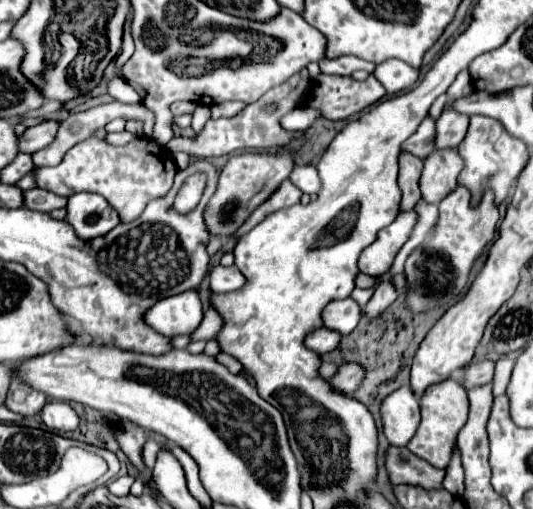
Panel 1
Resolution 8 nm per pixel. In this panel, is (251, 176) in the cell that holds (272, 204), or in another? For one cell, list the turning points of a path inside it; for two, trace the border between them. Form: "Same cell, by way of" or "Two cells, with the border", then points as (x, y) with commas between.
Two cells, with the border (233, 240), (236, 232), (240, 230), (243, 223), (253, 214), (253, 211), (256, 211), (257, 207), (265, 203), (285, 181)

